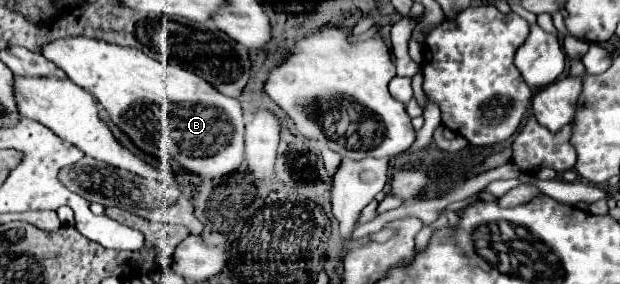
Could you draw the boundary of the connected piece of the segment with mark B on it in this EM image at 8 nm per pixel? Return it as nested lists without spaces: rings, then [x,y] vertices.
[[[90,37],[58,39],[42,47],[42,55],[54,61],[72,83],[92,93],[110,113],[112,121],[146,153],[162,155],[162,149],[174,155],[174,159],[188,171],[202,177],[222,177],[234,173],[244,159],[244,121],[238,99],[218,93],[202,77],[178,67],[156,61],[132,47],[118,47]]]

